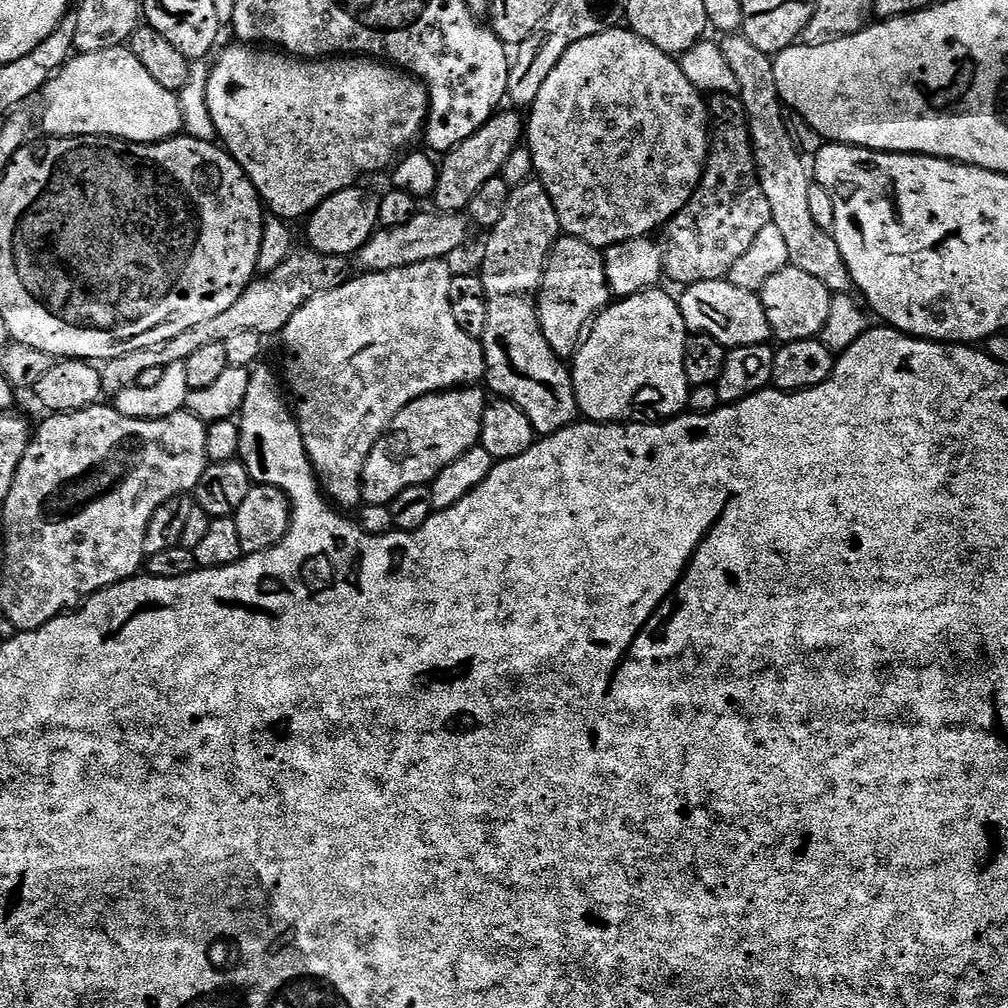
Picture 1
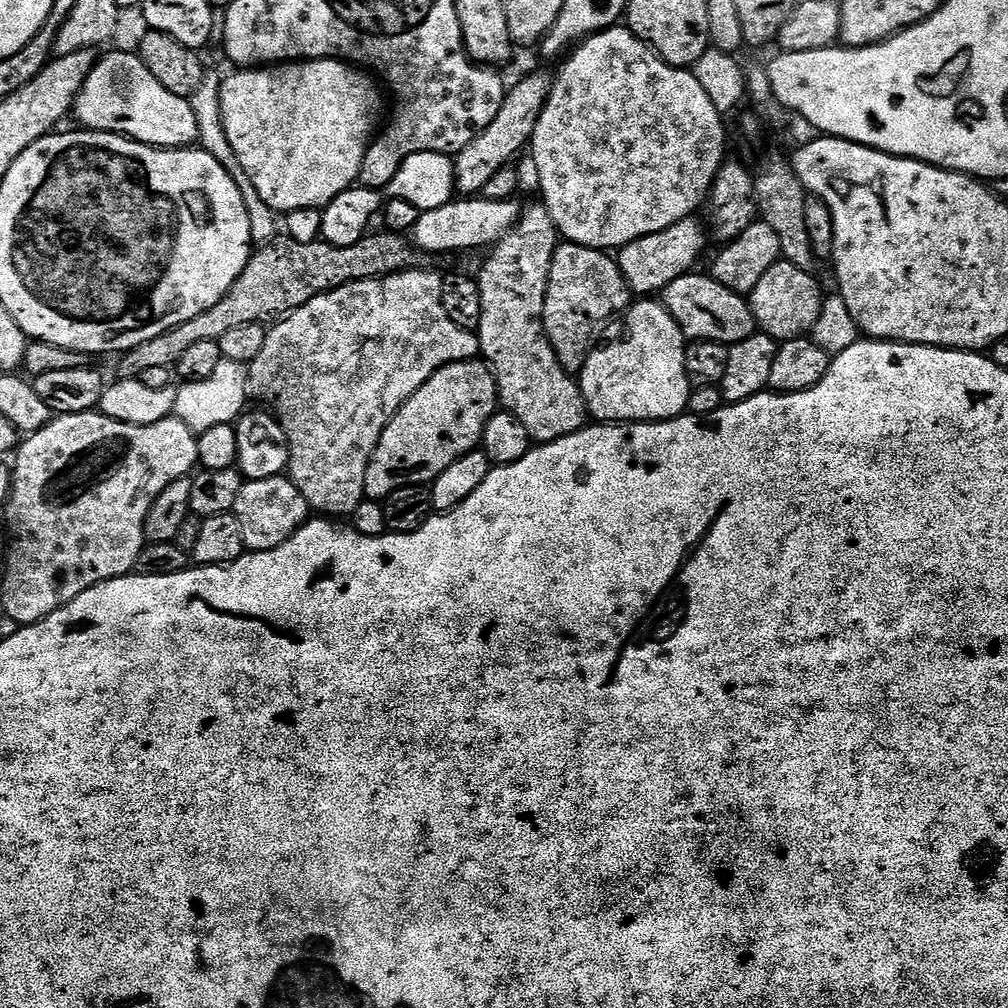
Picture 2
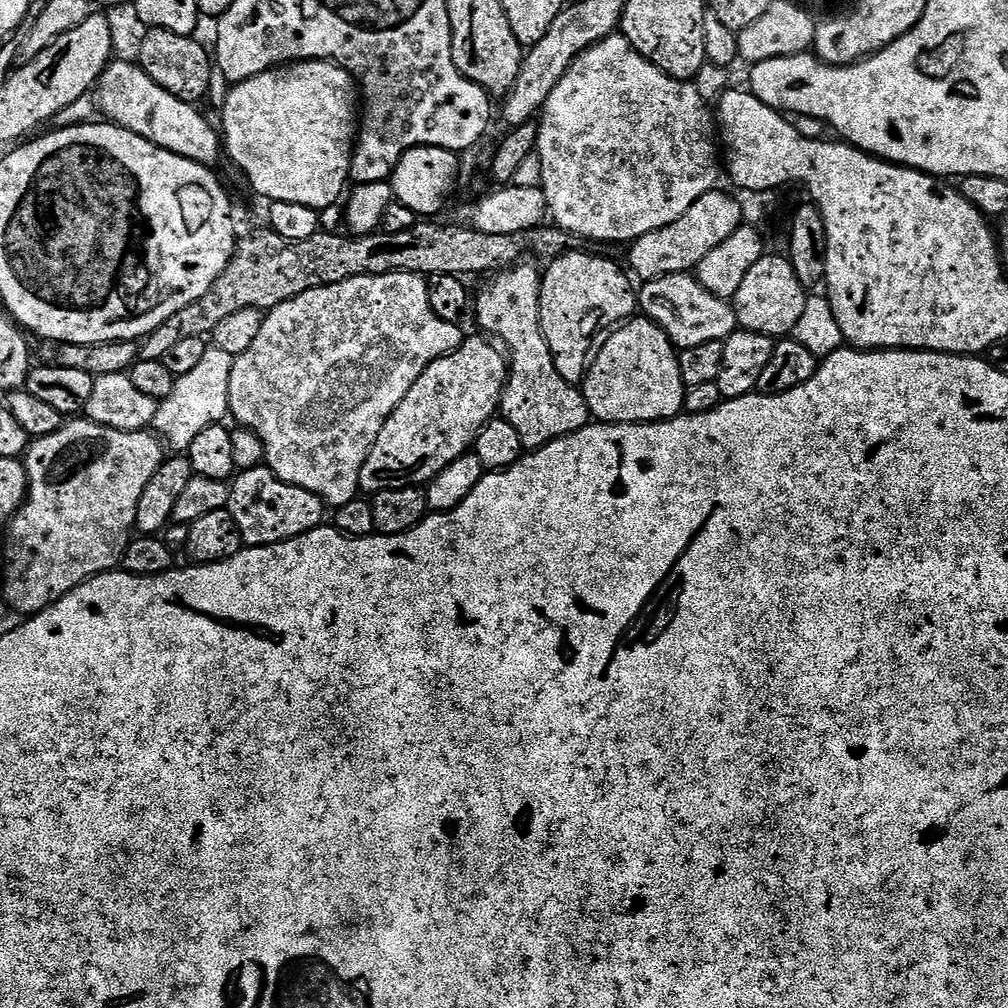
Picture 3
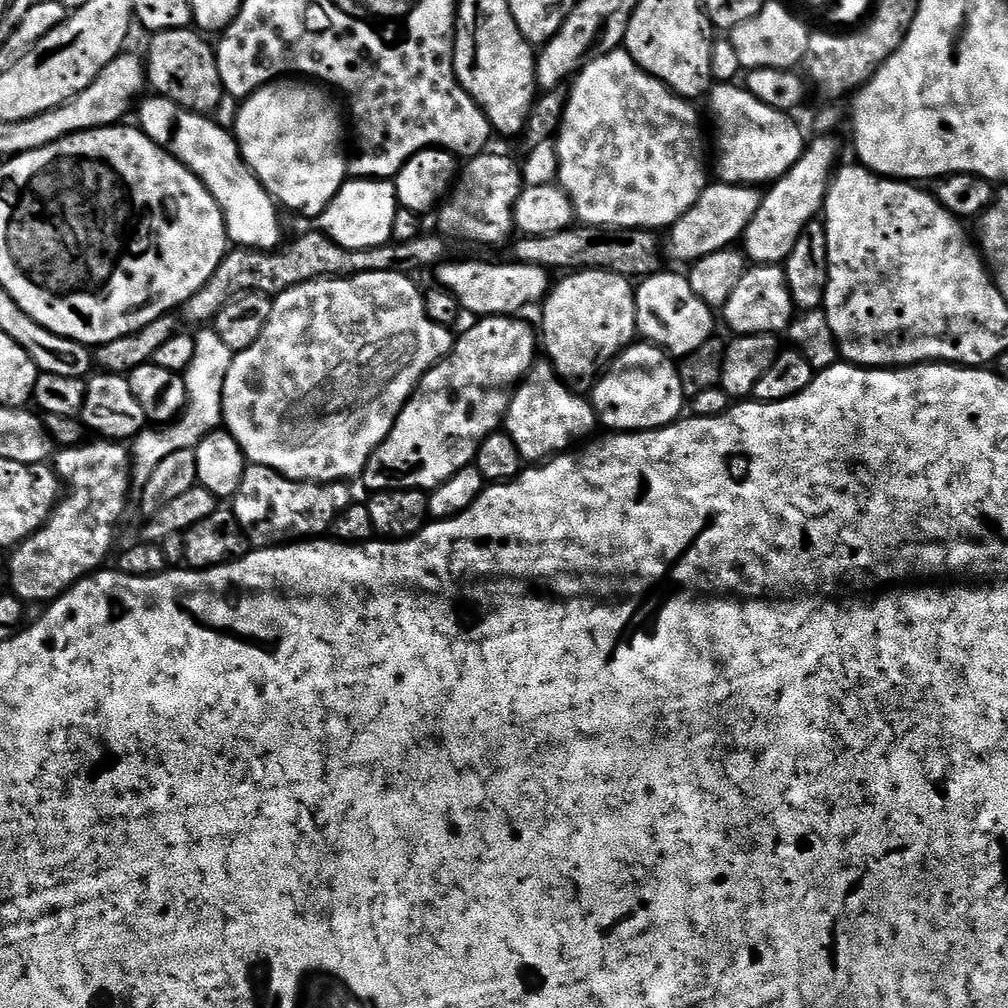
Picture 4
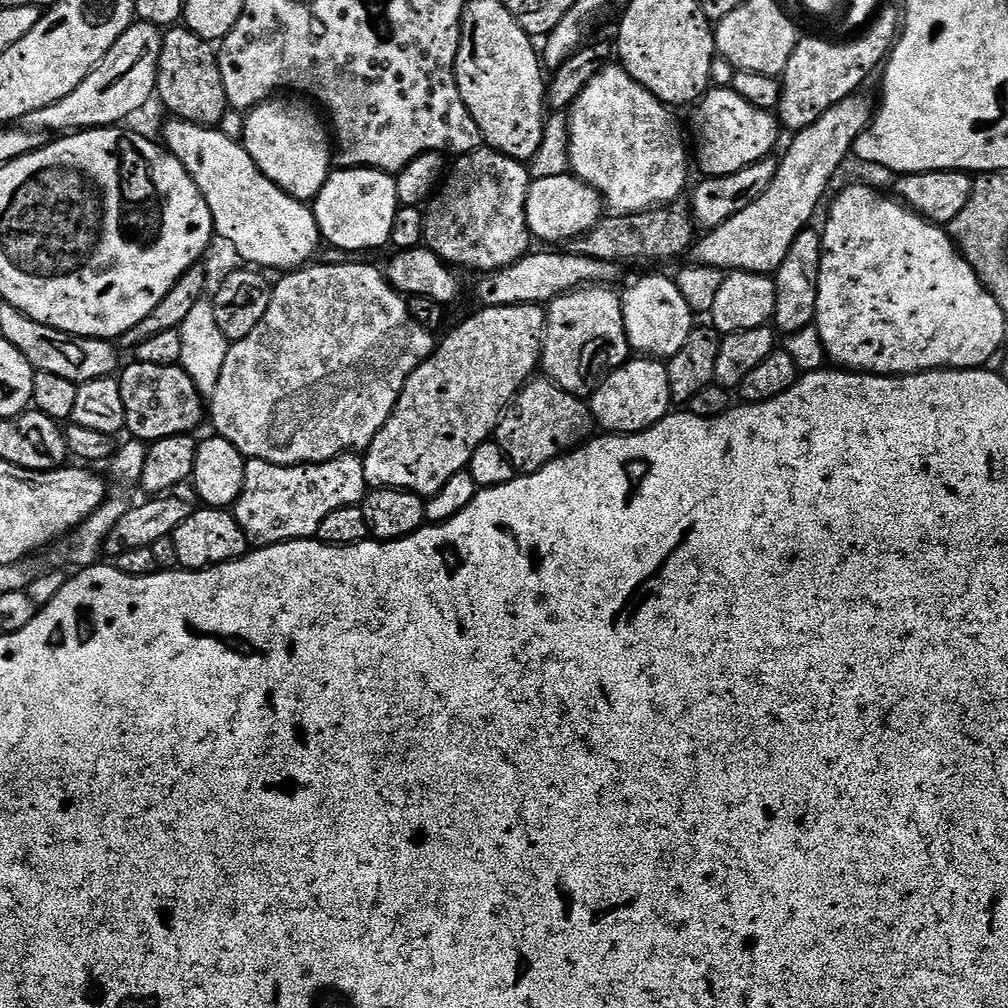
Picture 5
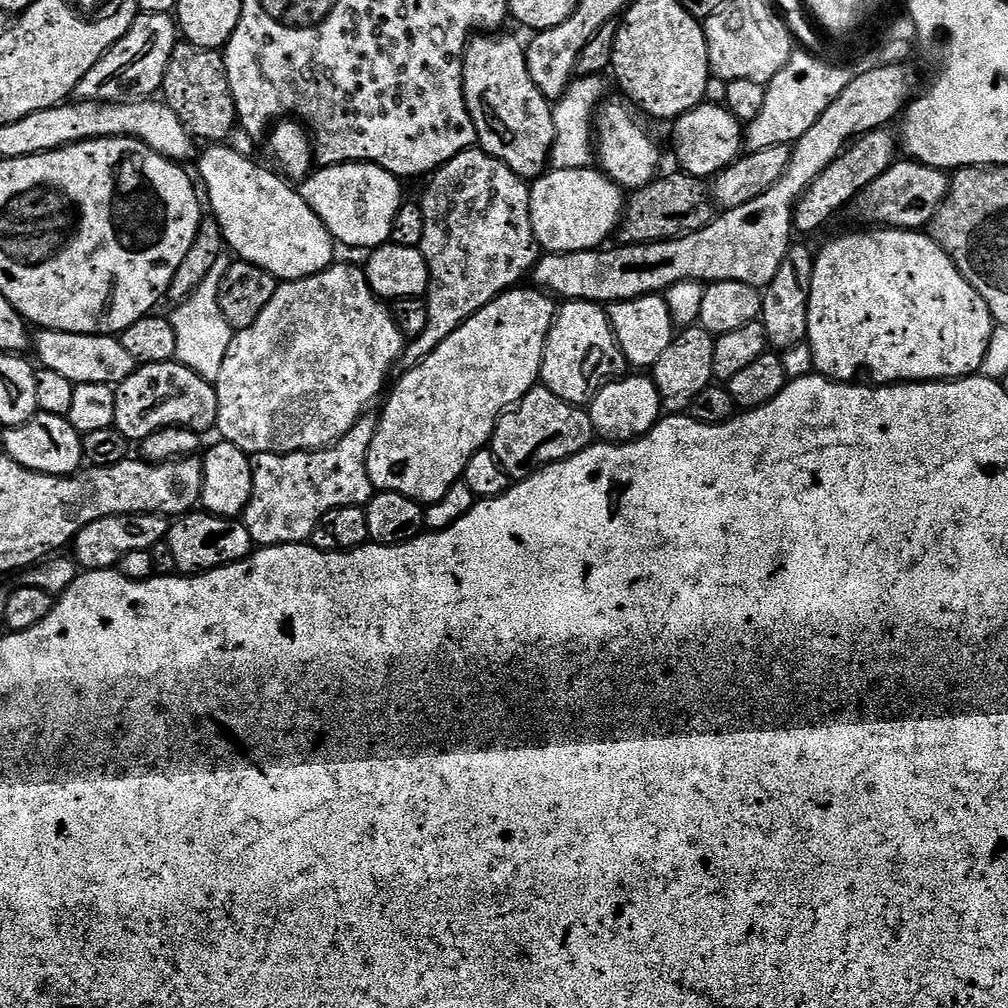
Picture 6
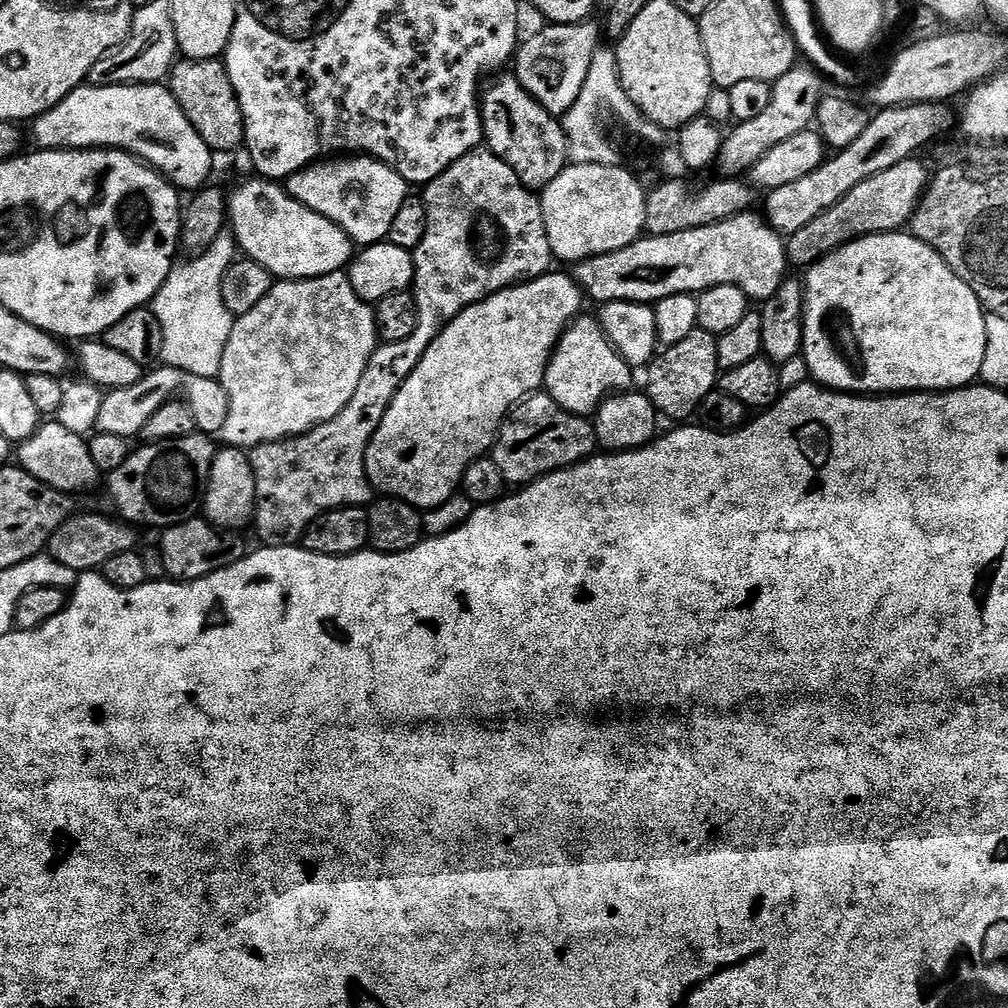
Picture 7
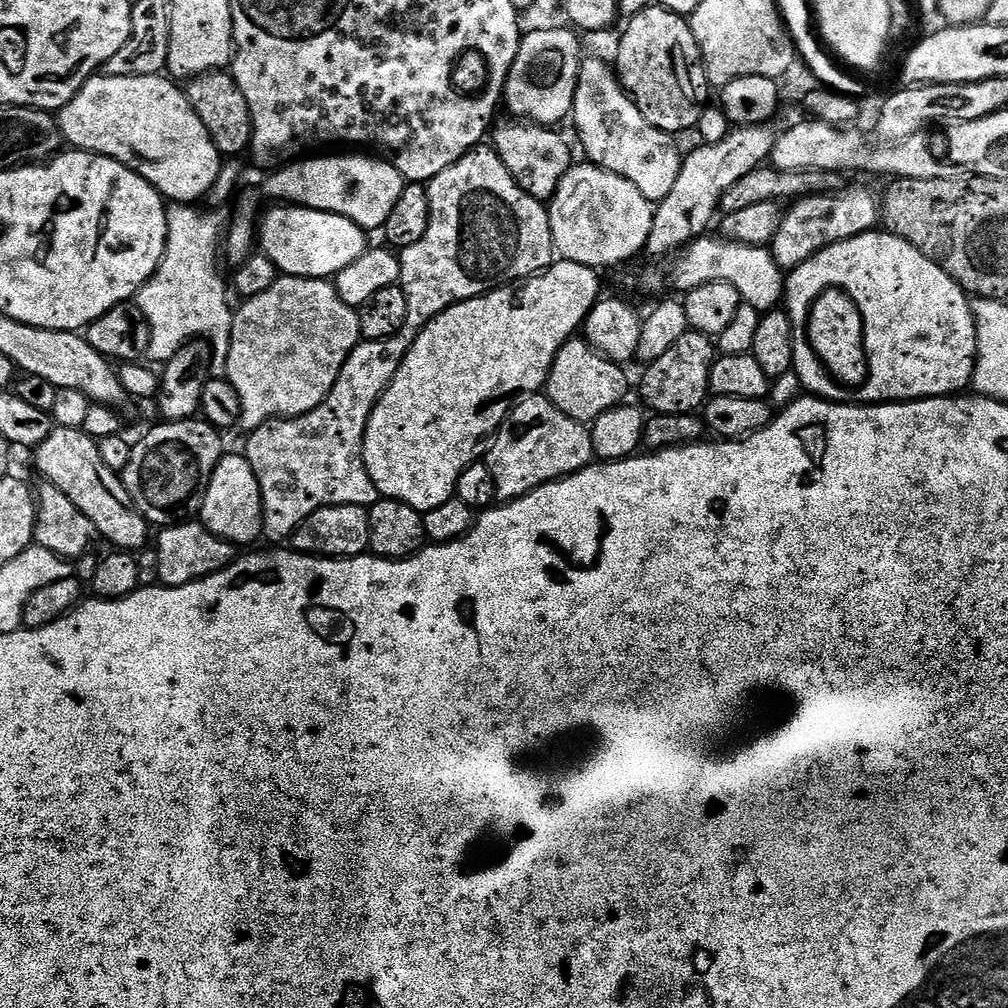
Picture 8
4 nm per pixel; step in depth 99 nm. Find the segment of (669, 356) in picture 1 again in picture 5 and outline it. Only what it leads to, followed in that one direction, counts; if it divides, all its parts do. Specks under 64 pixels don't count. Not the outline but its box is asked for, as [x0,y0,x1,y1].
[590,358,673,434]

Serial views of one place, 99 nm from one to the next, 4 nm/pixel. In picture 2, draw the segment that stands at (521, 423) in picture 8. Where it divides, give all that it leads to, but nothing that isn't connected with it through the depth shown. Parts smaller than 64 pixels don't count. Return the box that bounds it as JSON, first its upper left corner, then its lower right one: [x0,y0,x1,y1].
[476,211,588,443]

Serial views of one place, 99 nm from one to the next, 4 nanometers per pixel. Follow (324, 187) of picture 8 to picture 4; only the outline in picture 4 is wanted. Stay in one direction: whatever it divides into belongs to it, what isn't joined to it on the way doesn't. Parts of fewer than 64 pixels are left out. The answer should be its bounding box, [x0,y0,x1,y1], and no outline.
[318,178,397,250]

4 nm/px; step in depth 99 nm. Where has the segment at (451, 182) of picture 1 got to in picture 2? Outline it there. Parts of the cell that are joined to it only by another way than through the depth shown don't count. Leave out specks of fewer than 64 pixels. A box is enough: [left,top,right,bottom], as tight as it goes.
[454,72,552,194]

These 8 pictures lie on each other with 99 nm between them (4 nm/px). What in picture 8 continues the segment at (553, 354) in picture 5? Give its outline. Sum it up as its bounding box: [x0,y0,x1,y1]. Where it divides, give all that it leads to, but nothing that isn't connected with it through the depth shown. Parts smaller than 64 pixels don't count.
[546,338,628,425]

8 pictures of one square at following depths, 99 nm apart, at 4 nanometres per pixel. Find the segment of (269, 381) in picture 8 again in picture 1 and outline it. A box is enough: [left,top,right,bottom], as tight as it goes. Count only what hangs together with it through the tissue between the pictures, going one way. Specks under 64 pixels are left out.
[282,259,484,510]

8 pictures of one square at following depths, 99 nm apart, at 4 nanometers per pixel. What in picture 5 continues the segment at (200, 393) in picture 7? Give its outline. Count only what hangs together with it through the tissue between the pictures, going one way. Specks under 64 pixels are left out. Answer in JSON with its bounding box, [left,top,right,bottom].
[118,362,205,442]

